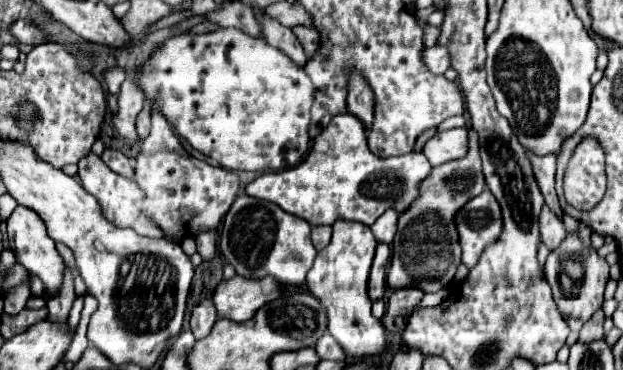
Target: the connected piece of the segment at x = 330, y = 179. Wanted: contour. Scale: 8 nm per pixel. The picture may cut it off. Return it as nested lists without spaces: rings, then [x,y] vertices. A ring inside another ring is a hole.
[[[339,114],[321,134],[317,134],[311,152],[303,162],[289,170],[255,178],[245,188],[245,194],[273,202],[285,212],[307,220],[311,226],[333,224],[339,218],[371,226],[387,208],[403,212],[417,194],[417,182],[421,182],[429,170],[431,164],[423,152],[417,150],[397,158],[375,158],[367,148],[363,124],[351,114]]]

